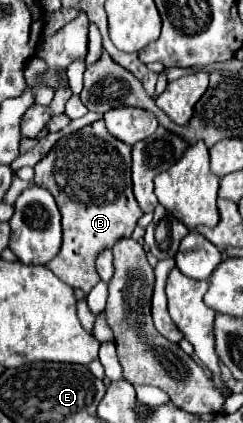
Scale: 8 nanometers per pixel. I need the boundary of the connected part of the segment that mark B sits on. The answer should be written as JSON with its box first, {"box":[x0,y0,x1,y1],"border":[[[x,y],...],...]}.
{"box":[35,122,143,294],"border":[[[93,122],[69,136],[63,136],[51,152],[35,166],[35,184],[49,190],[59,206],[63,216],[63,244],[61,252],[47,264],[47,268],[71,288],[79,288],[89,294],[91,288],[99,282],[99,274],[95,272],[95,260],[103,248],[113,248],[115,240],[123,236],[131,236],[139,216],[143,210],[139,208],[133,190],[131,190],[131,146],[111,136],[105,128],[105,122]]]}

